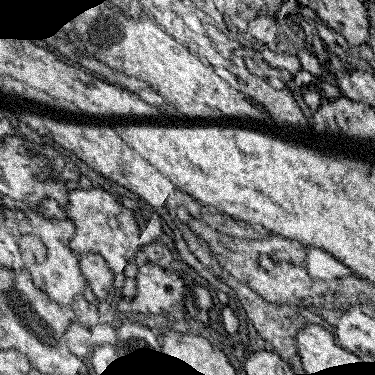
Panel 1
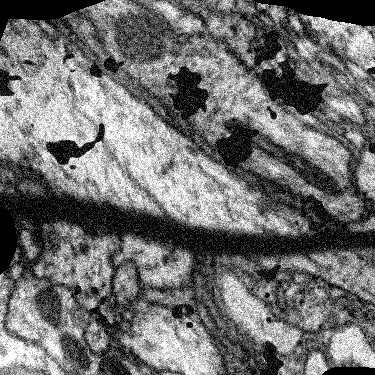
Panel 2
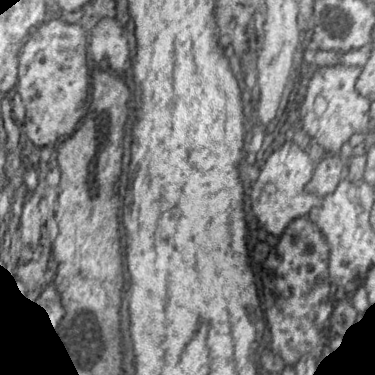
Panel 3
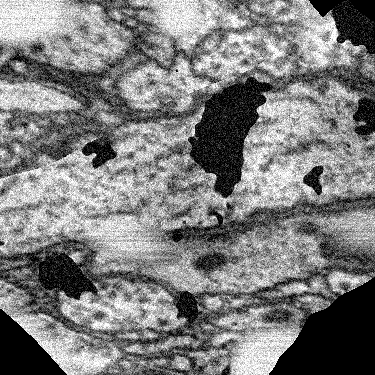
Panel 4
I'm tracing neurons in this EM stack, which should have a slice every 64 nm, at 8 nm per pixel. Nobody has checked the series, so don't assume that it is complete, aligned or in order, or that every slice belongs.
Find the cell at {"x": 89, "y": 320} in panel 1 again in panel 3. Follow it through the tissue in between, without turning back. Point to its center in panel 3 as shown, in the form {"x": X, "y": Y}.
{"x": 357, "y": 168}

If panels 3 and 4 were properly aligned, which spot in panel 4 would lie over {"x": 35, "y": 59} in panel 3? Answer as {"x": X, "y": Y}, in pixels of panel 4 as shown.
{"x": 91, "y": 320}

